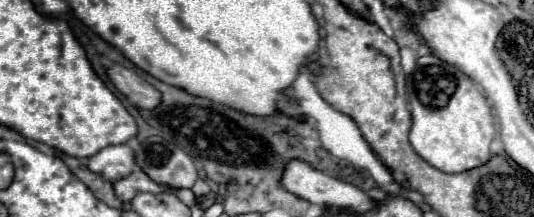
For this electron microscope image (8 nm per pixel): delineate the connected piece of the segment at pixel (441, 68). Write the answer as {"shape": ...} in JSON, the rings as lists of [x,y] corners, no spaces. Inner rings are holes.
{"shape":[[[422,56],[408,80],[408,102],[412,110],[410,144],[434,168],[458,174],[486,164],[492,158],[490,144],[496,136],[494,116],[484,94],[456,66],[438,56]]]}

